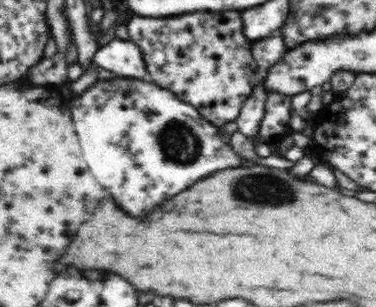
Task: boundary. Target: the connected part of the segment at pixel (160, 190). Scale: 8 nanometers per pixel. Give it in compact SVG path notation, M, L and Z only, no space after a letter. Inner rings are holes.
M115 76L109 80L97 79L79 97L69 99L70 113L78 135L84 160L89 171L97 178L104 189L107 189L117 205L133 217L149 213L157 201L167 201L169 197L189 189L203 177L212 176L215 172L235 168L241 165L229 144L221 140L220 127L205 120L200 110L188 102L179 101L171 91L157 87L153 81Z

